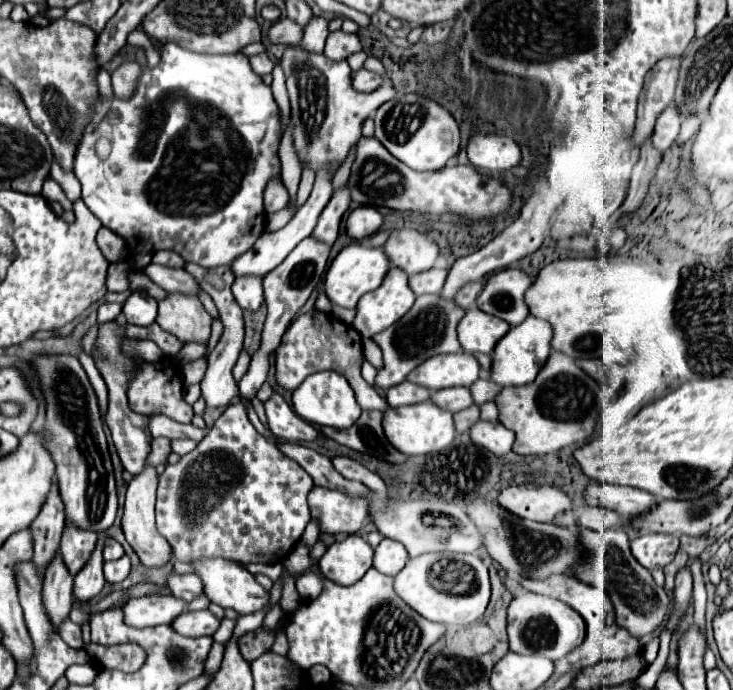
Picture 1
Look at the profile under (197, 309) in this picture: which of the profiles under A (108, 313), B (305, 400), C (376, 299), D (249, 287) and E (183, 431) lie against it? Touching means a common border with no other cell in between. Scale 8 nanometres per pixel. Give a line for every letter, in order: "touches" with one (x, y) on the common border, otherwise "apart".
A: apart
B: apart
C: apart
D: apart
E: apart

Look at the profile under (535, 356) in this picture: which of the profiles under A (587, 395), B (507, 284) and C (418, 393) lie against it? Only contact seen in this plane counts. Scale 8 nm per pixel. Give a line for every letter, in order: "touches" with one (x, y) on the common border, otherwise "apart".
A: touches (527, 383)
B: touches (520, 322)
C: apart

